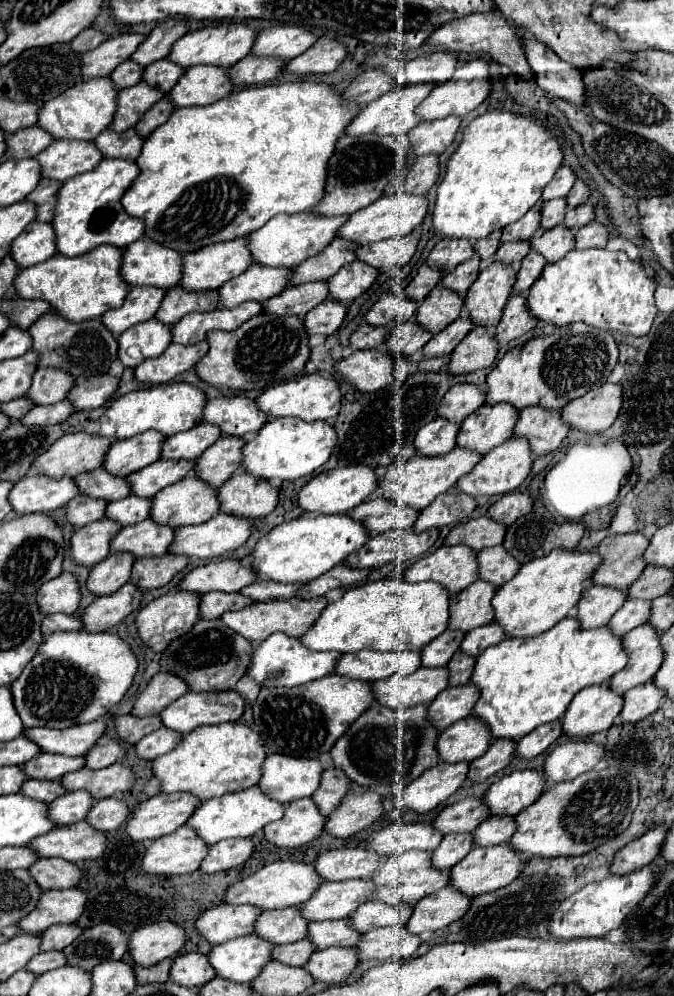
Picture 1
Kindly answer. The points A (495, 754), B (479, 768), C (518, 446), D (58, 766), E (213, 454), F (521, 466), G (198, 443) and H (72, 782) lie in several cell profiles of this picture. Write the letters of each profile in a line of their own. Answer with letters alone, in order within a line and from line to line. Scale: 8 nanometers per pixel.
A B
C F
D
E
G
H

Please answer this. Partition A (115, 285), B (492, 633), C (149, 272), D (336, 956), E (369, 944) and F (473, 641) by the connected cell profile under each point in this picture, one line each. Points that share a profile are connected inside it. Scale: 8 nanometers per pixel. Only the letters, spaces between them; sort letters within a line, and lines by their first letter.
A
B F
C
D
E

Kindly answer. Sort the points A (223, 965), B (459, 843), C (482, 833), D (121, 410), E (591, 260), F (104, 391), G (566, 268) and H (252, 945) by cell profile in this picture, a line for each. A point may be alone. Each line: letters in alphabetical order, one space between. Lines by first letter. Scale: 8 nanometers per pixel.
A H
B
C
D
E G
F

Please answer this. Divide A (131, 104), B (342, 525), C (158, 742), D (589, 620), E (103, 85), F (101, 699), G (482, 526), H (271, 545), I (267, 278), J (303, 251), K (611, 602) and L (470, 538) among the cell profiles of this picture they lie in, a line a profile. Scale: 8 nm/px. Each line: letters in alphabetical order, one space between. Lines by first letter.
A
B H
C
D K
E
F
G L
I
J

